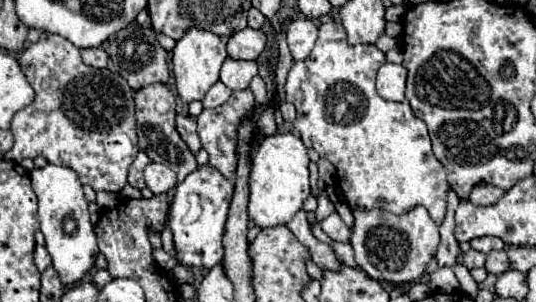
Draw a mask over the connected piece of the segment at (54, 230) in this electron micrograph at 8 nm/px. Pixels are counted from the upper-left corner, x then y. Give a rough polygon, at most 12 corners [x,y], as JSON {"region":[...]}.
{"region":[[71,168],[29,176],[39,226],[63,286],[99,254],[83,186]]}

